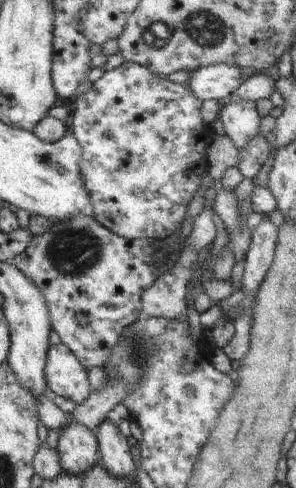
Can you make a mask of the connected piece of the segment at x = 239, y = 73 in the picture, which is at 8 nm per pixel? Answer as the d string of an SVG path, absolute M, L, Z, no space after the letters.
M215 64L190 72L186 85L199 99L216 99L221 103L229 99L248 77L246 69Z

